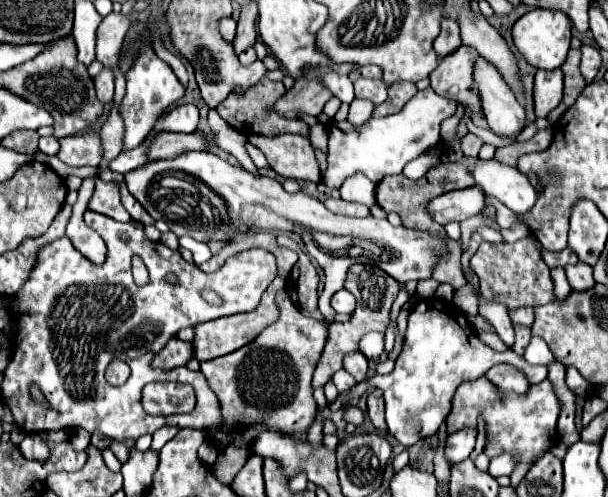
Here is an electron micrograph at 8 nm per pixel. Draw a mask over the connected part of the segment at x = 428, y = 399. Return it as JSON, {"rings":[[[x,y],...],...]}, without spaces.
{"rings":[[[440,299],[420,301],[408,317],[404,349],[396,359],[396,367],[388,375],[376,375],[370,383],[384,391],[386,399],[386,425],[406,449],[420,439],[438,431],[450,413],[450,401],[456,387],[466,379],[486,375],[498,363],[509,363],[520,369],[531,384],[538,384],[548,376],[546,366],[533,366],[514,351],[496,353],[480,341],[466,319],[466,315],[452,303]]]}

